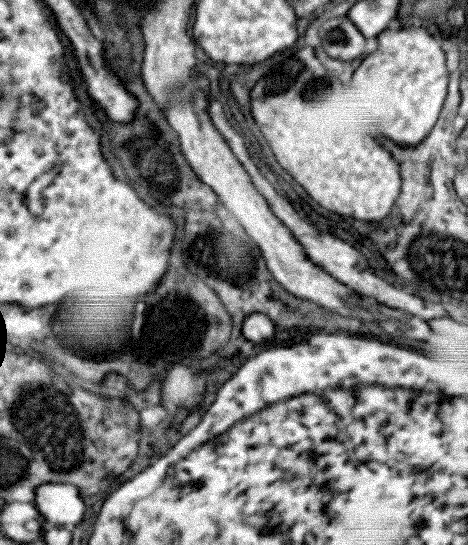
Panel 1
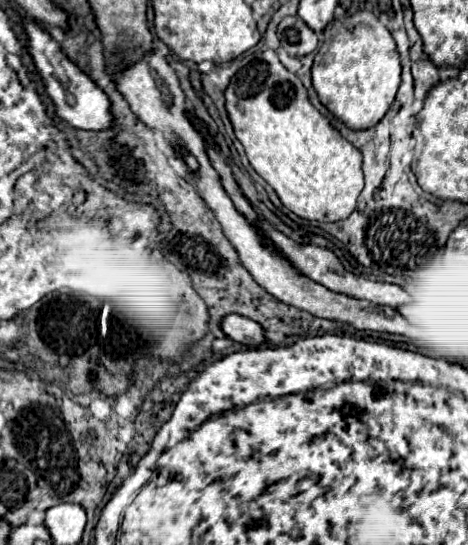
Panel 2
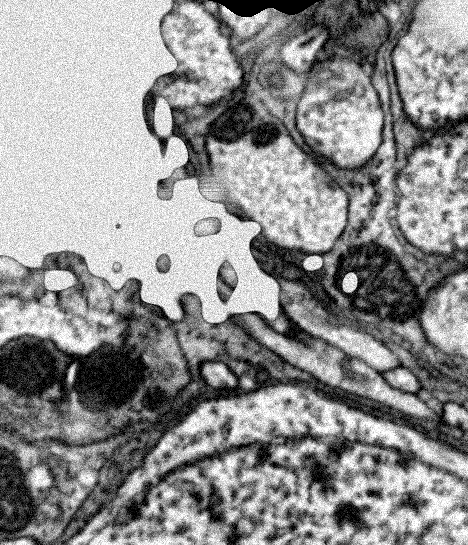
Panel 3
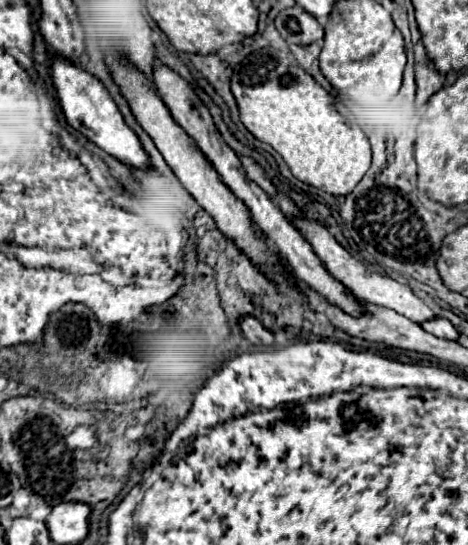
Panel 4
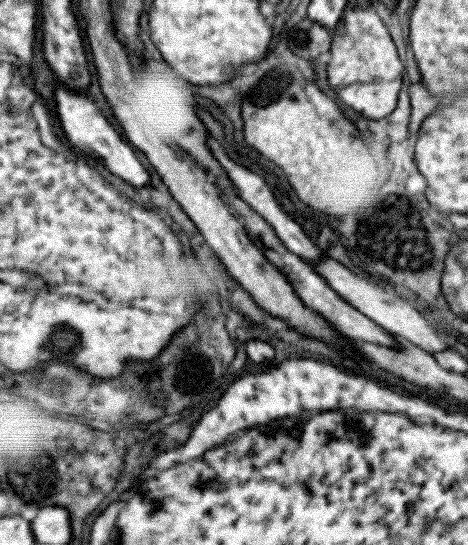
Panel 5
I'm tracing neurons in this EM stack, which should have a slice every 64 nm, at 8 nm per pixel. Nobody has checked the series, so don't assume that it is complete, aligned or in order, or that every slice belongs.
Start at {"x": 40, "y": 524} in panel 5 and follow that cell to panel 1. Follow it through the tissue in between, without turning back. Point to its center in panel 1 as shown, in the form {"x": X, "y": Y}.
{"x": 61, "y": 505}

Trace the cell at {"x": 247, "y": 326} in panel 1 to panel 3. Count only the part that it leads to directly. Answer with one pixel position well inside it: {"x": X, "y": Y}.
{"x": 217, "y": 375}

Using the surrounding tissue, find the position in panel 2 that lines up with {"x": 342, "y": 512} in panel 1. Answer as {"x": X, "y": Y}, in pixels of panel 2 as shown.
{"x": 328, "y": 508}

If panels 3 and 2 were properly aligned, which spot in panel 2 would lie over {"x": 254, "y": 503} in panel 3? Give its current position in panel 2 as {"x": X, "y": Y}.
{"x": 298, "y": 450}

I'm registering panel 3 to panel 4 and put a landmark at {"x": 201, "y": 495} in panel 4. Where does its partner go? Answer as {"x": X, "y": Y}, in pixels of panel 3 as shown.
{"x": 149, "y": 542}

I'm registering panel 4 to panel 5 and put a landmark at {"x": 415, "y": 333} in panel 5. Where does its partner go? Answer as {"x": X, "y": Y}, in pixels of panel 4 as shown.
{"x": 410, "y": 309}

